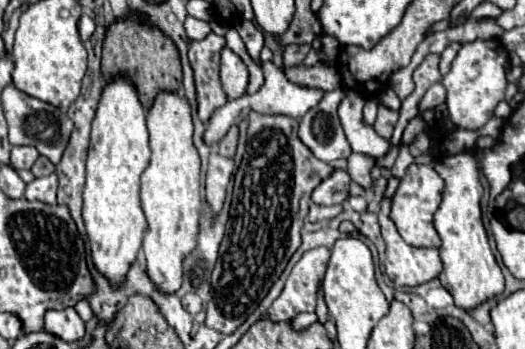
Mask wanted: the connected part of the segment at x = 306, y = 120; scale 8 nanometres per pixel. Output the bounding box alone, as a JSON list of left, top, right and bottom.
[298,87,352,163]

